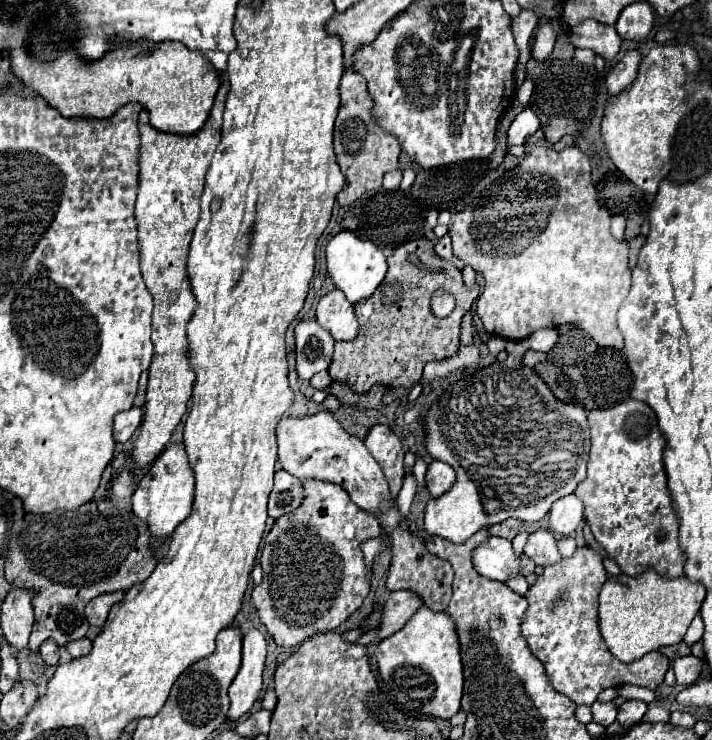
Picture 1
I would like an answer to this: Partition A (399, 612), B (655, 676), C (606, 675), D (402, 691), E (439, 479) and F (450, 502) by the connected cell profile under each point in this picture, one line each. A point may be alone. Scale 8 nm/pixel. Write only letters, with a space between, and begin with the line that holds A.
A
B C
D
E
F

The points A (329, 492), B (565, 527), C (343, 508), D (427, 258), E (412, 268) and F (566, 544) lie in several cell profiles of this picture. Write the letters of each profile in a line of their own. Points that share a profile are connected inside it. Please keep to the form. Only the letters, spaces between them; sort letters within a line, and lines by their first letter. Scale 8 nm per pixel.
A C
B
D E
F

